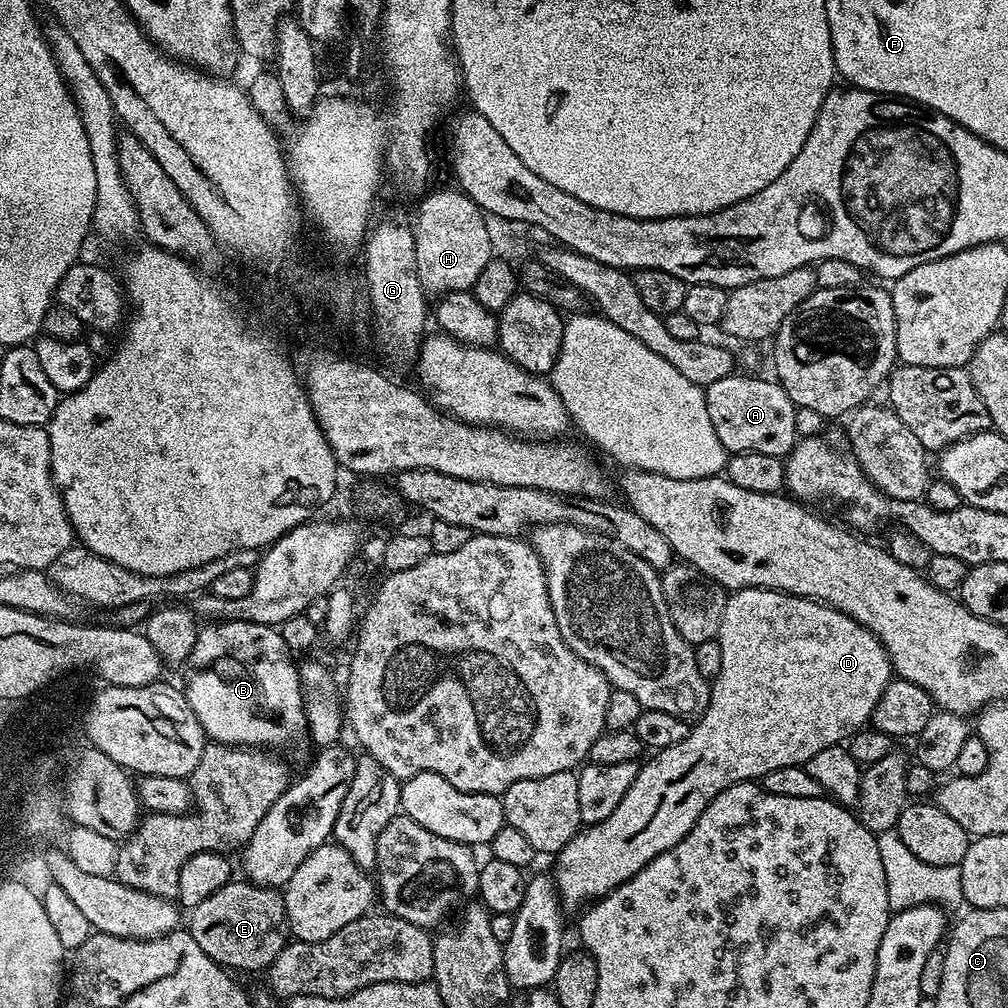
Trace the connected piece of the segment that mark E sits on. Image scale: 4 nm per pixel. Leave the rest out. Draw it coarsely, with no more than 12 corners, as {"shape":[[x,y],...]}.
{"shape":[[236,878],[190,910],[215,964],[267,969],[290,936],[283,895]]}

